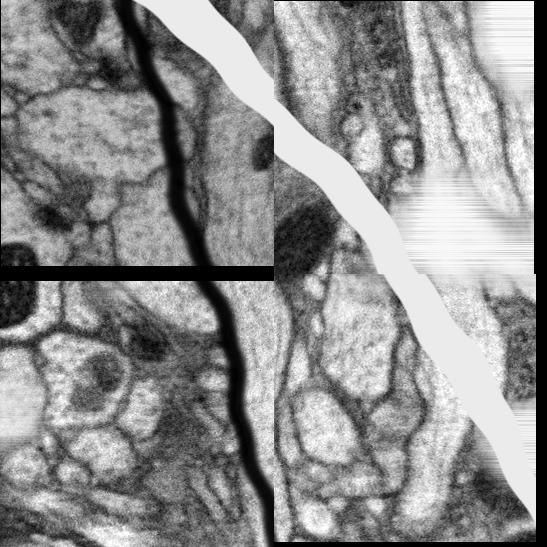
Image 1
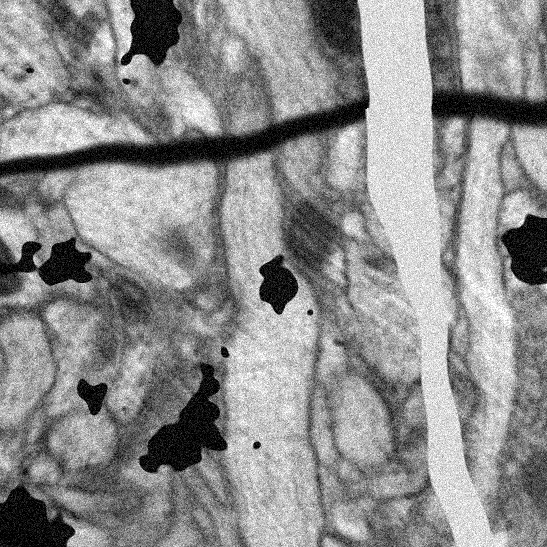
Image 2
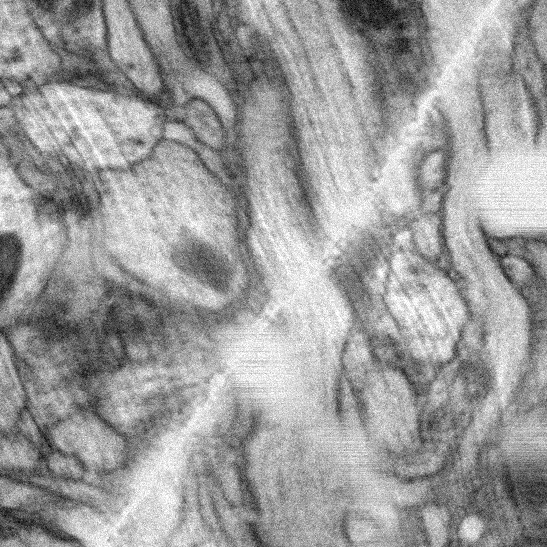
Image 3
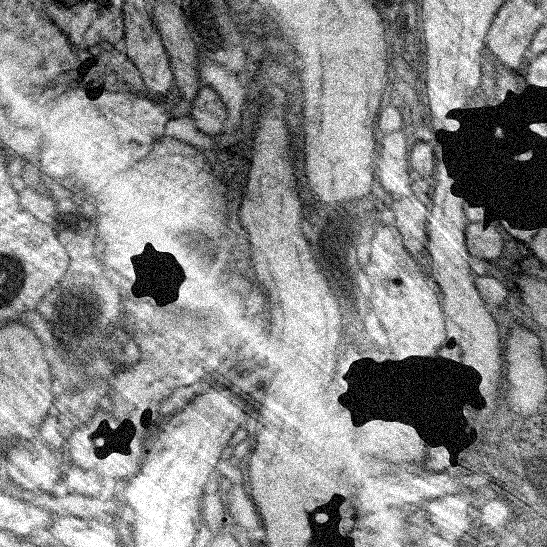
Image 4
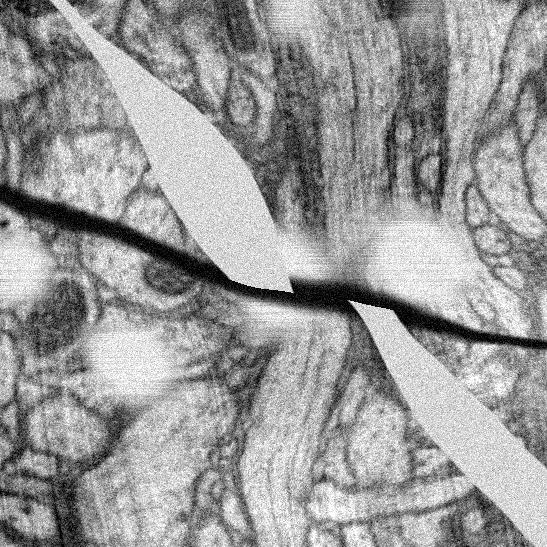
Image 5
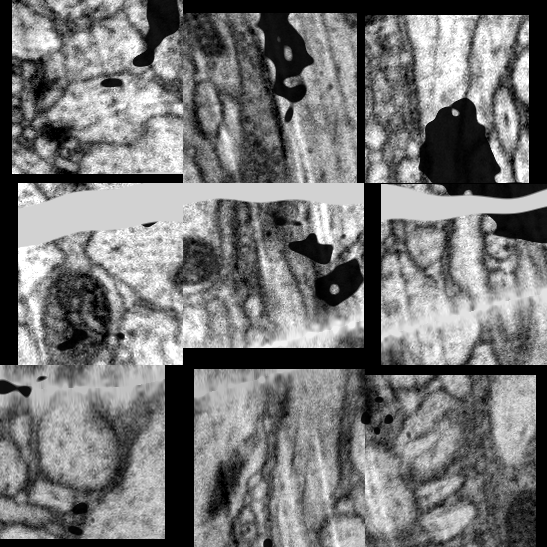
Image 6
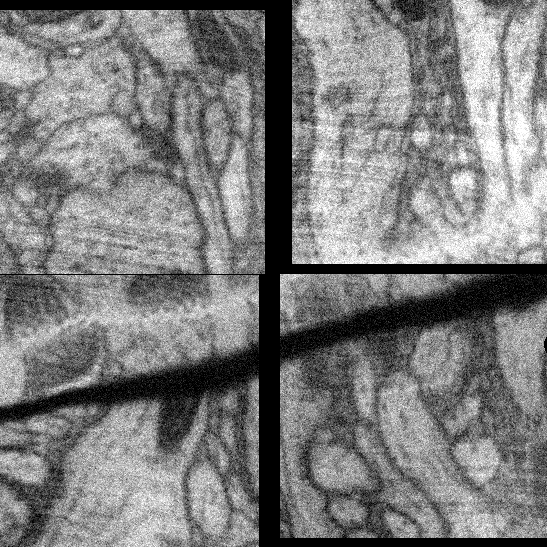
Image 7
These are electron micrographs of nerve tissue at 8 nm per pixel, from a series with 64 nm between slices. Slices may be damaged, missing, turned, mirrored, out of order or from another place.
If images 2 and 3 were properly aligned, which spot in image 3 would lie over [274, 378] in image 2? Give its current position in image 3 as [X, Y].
[307, 366]

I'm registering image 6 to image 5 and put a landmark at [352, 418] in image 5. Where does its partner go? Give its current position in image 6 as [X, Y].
[364, 454]

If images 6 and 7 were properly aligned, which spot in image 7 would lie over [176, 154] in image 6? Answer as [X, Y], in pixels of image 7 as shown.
[157, 220]

